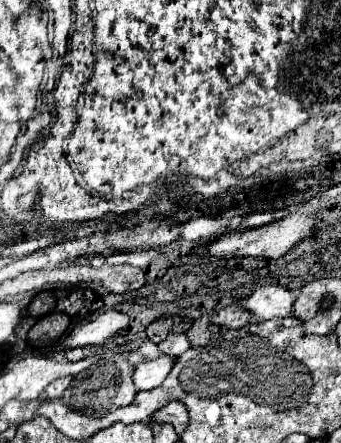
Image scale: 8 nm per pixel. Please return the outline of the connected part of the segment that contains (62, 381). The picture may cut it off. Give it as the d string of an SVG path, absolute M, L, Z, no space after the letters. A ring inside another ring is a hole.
M68 375L68 377L60 377L60 379L56 379L56 381L52 381L46 389L44 389L44 397L48 397L48 399L60 399L62 397L62 393L70 387L70 383L72 383L72 375Z

